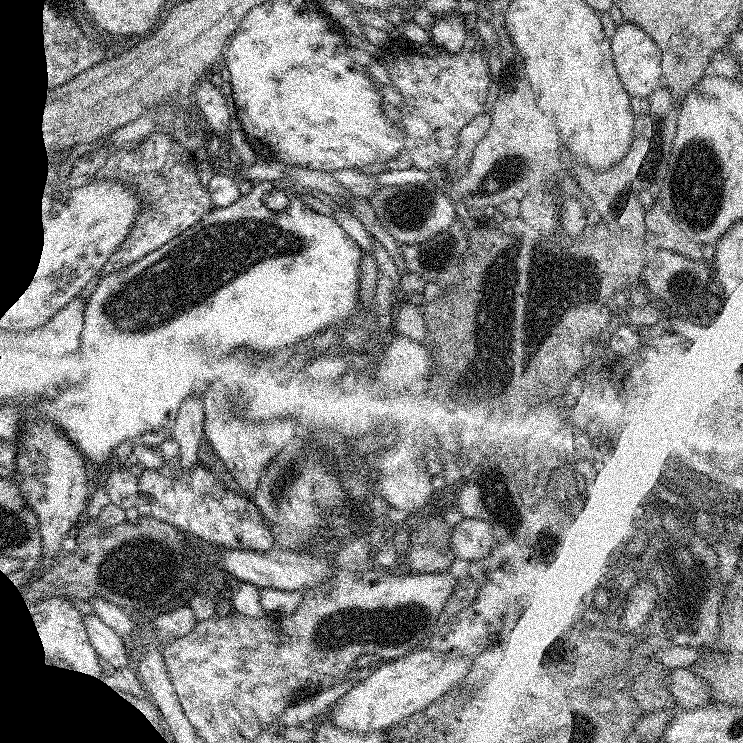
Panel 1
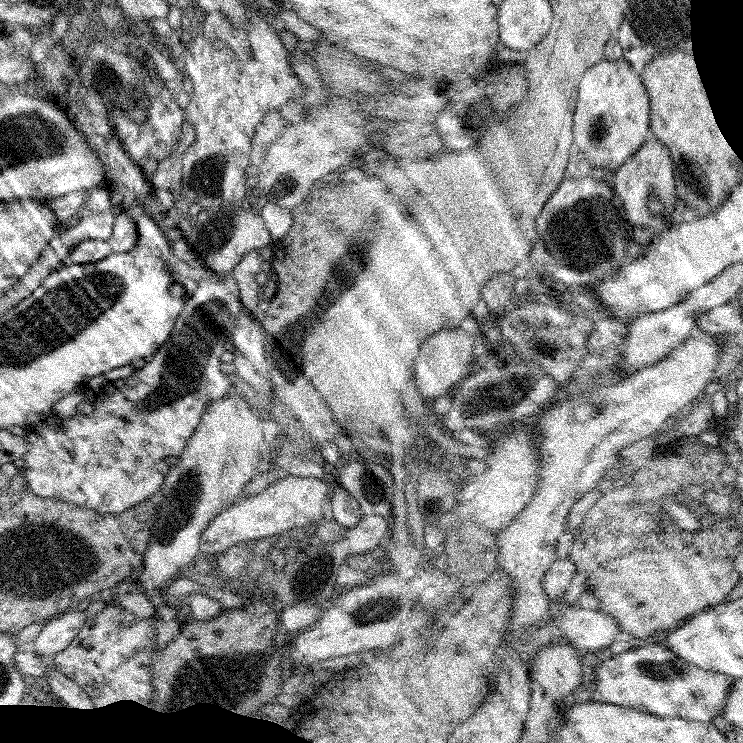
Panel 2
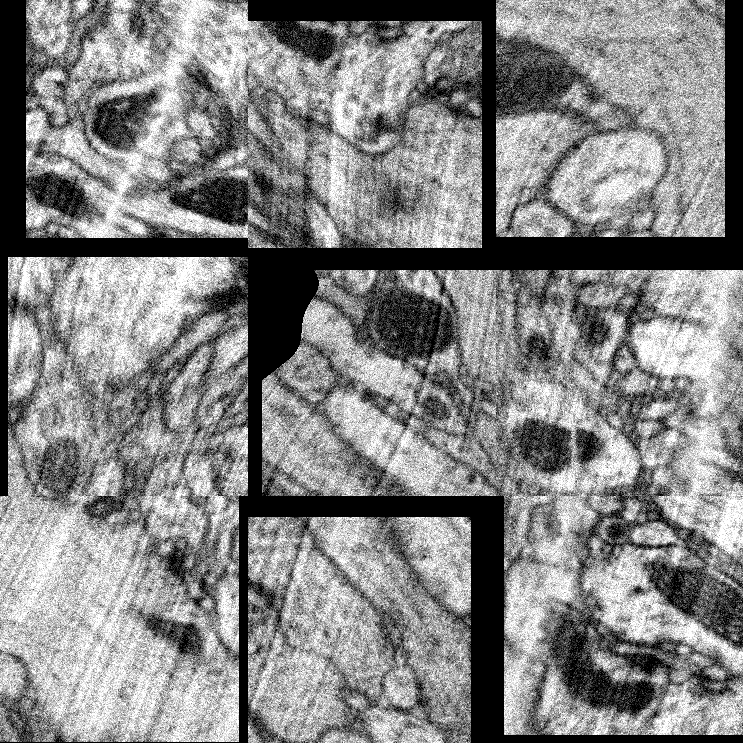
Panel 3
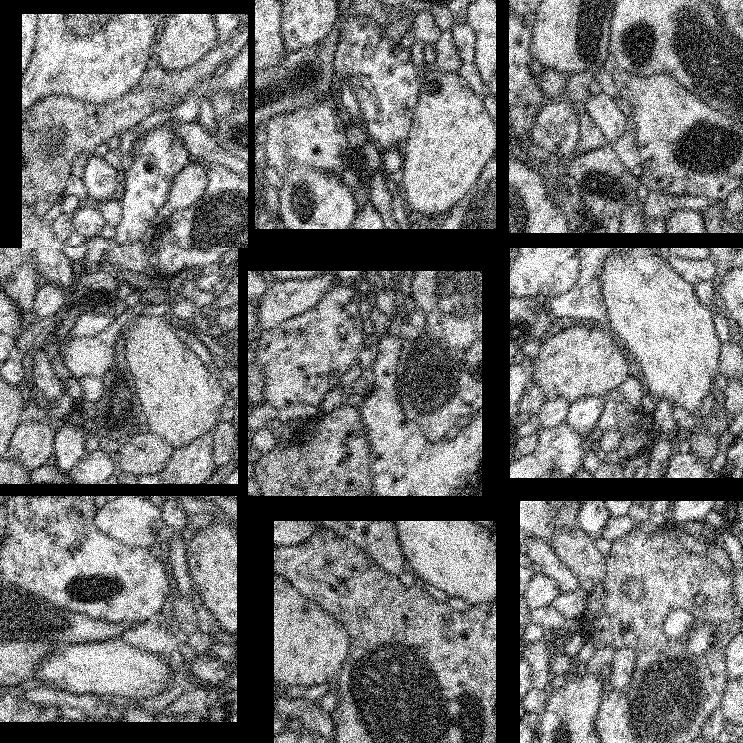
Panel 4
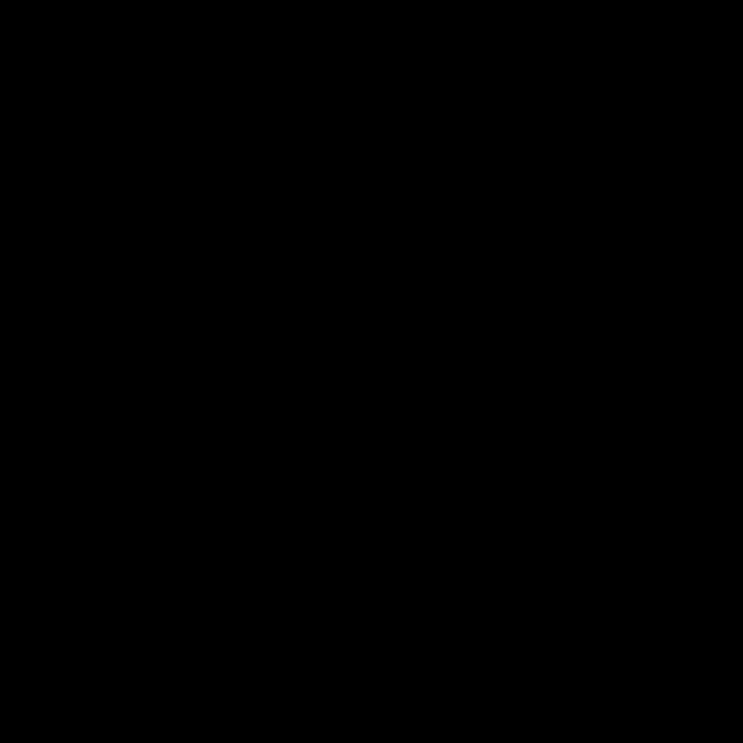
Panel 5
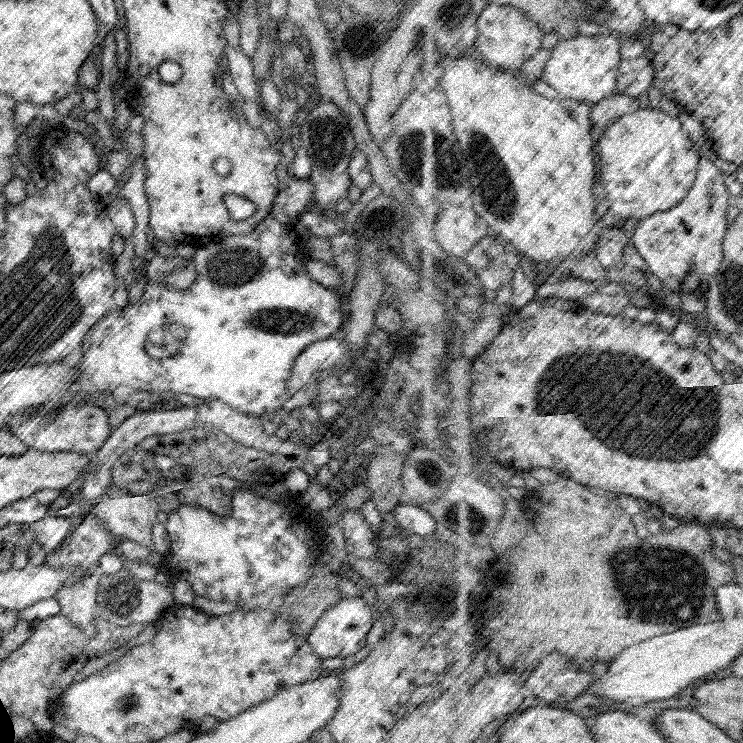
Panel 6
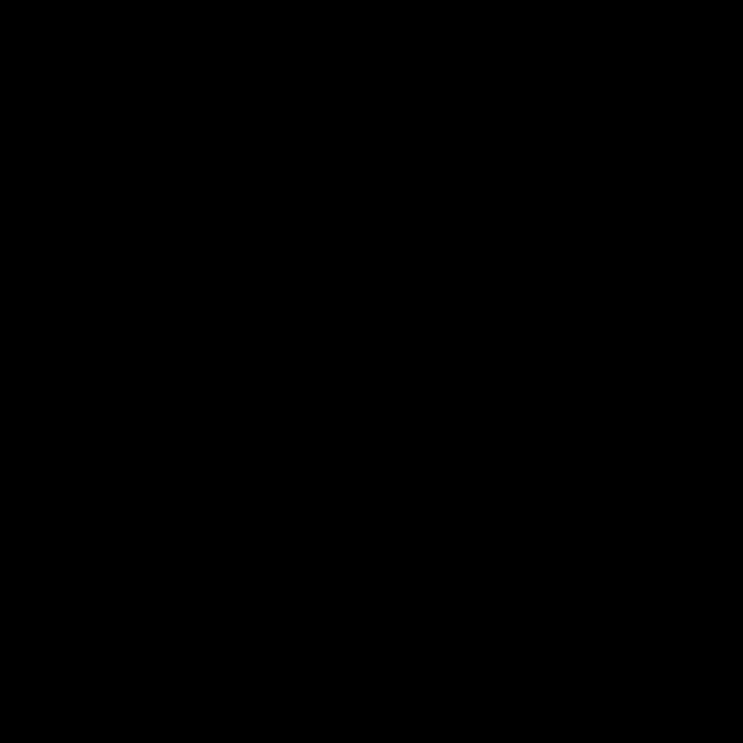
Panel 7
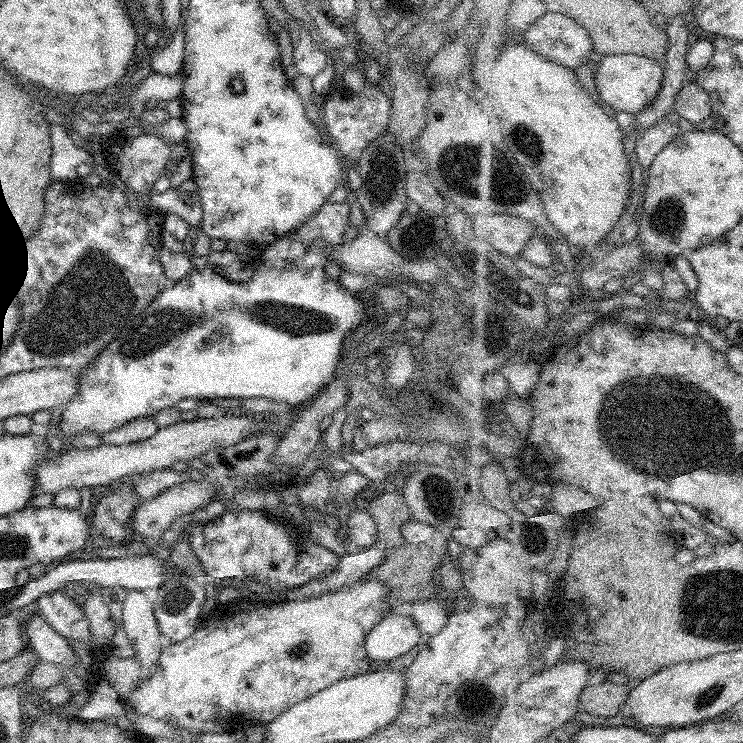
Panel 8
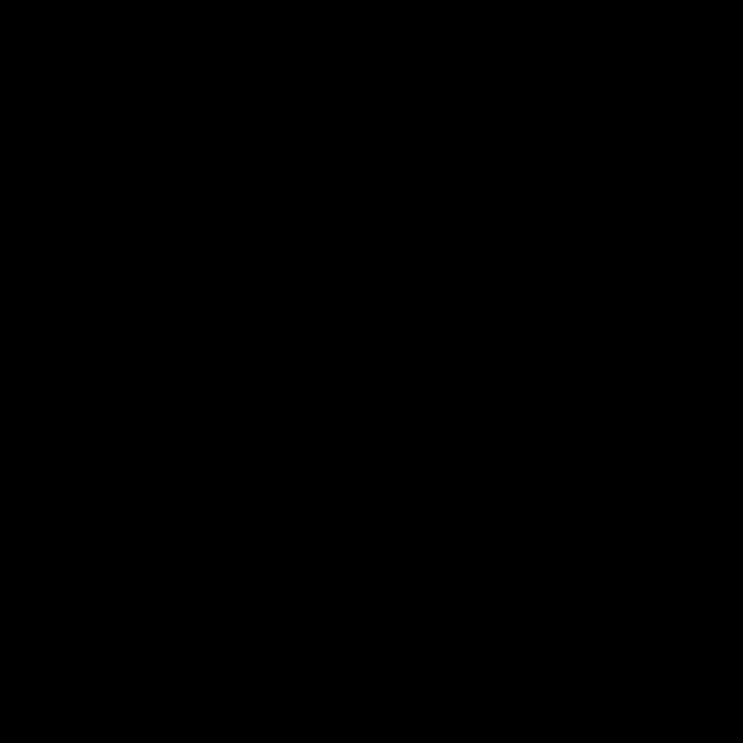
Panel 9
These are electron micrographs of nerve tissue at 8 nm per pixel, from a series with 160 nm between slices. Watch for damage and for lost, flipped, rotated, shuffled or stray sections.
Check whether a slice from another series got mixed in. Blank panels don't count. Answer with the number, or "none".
4

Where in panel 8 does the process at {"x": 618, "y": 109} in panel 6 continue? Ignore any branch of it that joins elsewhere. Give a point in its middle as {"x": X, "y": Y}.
{"x": 650, "y": 143}

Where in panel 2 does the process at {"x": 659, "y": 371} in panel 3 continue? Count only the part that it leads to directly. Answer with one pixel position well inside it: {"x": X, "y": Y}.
{"x": 295, "y": 502}

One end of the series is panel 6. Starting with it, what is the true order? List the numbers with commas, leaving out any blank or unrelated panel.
6, 8, 1, 2, 3

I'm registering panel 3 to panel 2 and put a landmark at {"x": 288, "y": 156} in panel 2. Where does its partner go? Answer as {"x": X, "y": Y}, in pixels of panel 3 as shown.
{"x": 174, "y": 495}

